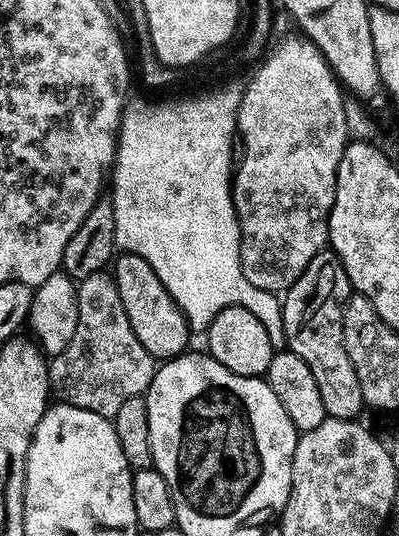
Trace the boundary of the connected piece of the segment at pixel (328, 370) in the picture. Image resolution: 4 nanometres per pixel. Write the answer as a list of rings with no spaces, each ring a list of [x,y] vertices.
[[[324,250],[315,255],[313,262],[309,262],[309,266],[305,266],[301,278],[297,278],[297,282],[293,282],[293,286],[287,289],[281,300],[283,306],[283,323],[281,325],[281,331],[283,331],[284,338],[287,339],[286,347],[293,354],[297,354],[297,358],[301,358],[301,362],[305,362],[305,366],[309,366],[309,371],[312,372],[313,378],[317,382],[317,390],[321,390],[321,402],[325,402],[325,410],[327,411],[328,417],[333,420],[356,419],[356,417],[360,415],[358,412],[361,410],[364,411],[365,408],[363,395],[361,394],[361,382],[357,378],[357,370],[353,370],[353,362],[349,358],[349,350],[345,350],[345,334],[342,328],[343,308],[347,305],[347,300],[352,294],[351,279],[347,277],[347,271],[344,270],[343,263],[340,262],[338,254],[330,250]]]

